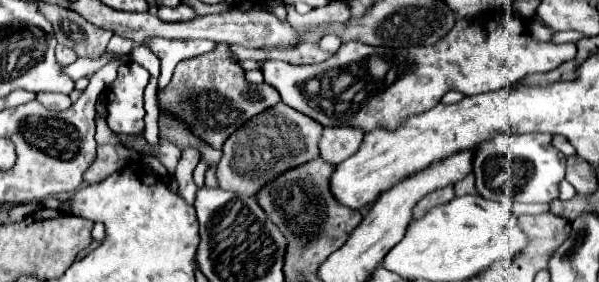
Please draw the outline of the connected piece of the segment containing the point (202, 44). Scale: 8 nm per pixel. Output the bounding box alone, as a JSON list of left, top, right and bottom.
[143,38,215,90]

